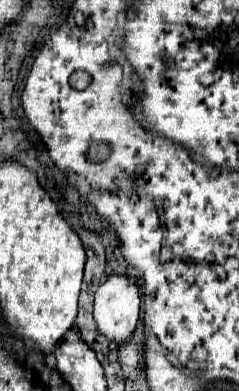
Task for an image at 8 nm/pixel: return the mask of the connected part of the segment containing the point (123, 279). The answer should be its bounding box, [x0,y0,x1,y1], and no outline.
[95,275,139,341]

